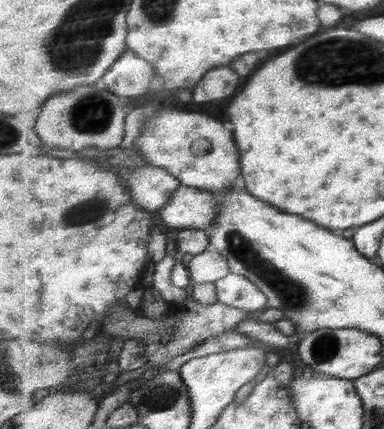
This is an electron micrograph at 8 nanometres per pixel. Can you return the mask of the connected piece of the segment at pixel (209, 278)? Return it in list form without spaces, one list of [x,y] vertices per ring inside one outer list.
[[[213,248],[194,256],[188,267],[193,282],[201,284],[215,284],[233,273],[228,258]]]

